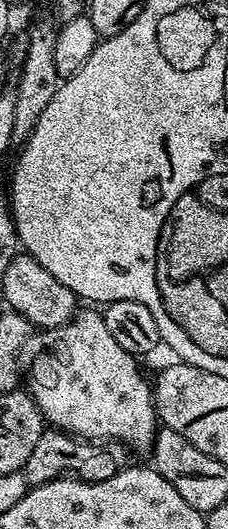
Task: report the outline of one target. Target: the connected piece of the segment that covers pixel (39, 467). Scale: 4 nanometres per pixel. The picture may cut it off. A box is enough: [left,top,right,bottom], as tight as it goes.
[22,427,129,486]

